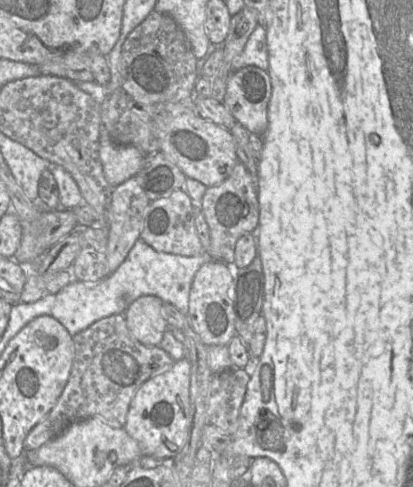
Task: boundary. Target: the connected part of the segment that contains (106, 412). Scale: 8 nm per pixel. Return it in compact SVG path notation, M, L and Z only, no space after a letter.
M124 314L102 318L73 336L74 358L67 384L51 411L28 433L24 450L35 451L63 432L74 422L99 417L113 427L123 427L132 398L139 387L160 371L170 367L175 360L159 345L140 343L129 331Z

